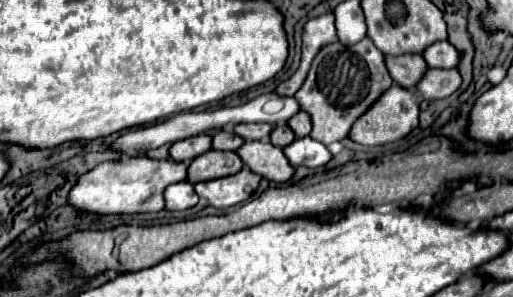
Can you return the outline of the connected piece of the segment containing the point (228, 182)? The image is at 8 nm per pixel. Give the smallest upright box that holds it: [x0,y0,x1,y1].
[195,167,261,209]

